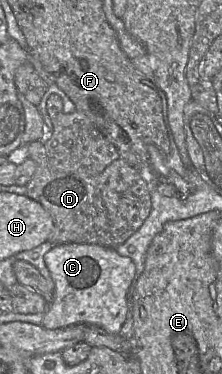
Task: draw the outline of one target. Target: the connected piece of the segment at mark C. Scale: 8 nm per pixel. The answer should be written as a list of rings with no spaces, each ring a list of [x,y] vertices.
[[[60,244],[54,246],[44,256],[45,264],[54,281],[54,295],[44,313],[42,327],[55,330],[76,324],[96,325],[111,334],[118,334],[128,312],[128,292],[136,273],[134,262],[121,256],[115,248],[98,244]]]

